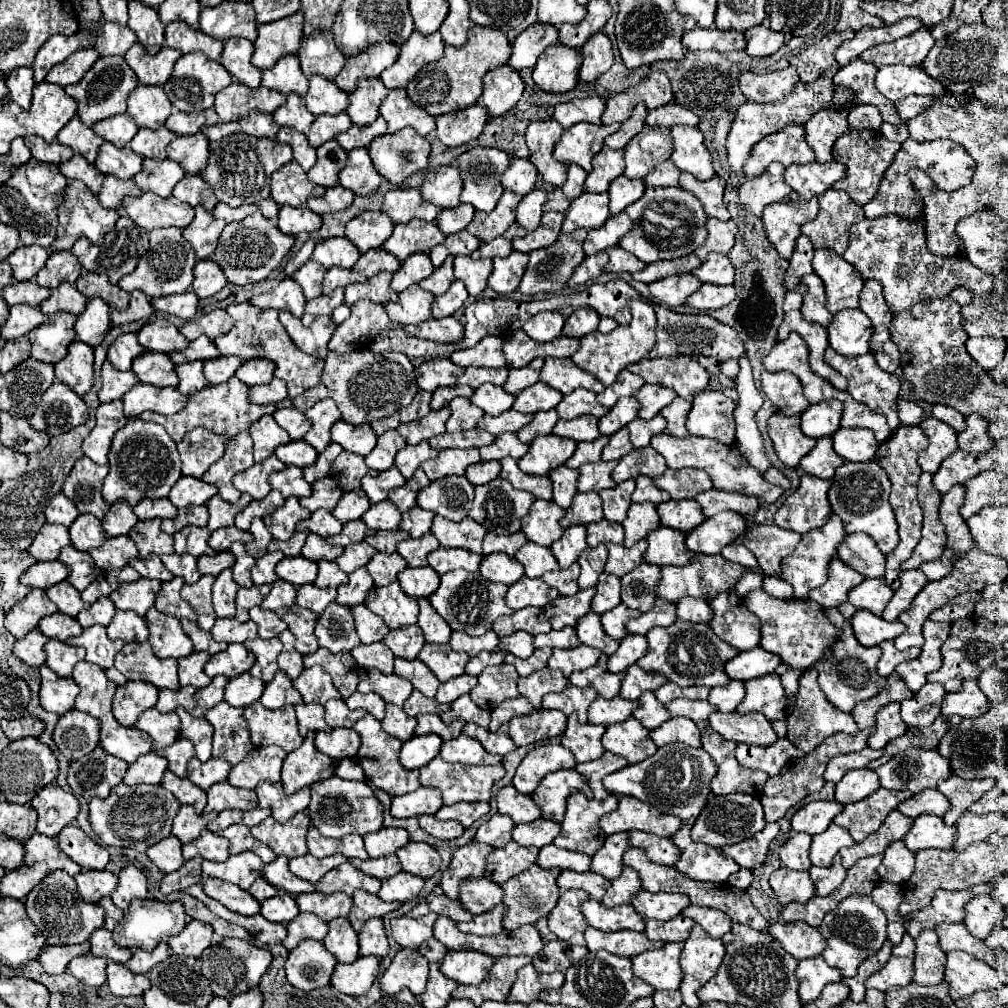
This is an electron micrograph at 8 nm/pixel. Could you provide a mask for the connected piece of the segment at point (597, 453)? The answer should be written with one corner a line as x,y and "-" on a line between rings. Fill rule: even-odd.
599,437
595,441
589,441
589,443
579,443
577,445
577,451
573,453
571,459
567,459
567,467
571,469
579,469
583,463
597,463
601,461
601,451
603,447
609,443
609,437

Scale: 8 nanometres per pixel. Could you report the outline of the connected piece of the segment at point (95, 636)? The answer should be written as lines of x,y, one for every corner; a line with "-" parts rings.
91,625
91,627
83,629
83,633
79,637
69,639
67,643
85,647
85,651
87,651
85,661
99,665
101,669
113,667
113,659
119,653
119,649
123,647
123,641
113,641
107,637
103,625

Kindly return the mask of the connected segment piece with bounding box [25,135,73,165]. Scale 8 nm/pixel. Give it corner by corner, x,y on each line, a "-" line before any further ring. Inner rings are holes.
35,135
27,137
25,145
31,149
31,155
37,161
43,161
43,163
59,165
59,163
69,161
73,157
71,147
65,147
65,145
59,145
59,143
45,143
41,137
35,137

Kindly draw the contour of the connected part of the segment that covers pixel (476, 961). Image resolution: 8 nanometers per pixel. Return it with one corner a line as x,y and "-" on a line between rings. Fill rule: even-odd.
449,951
441,963
441,973
463,985
481,985
495,959
479,951

